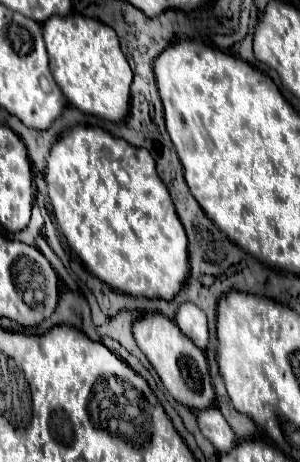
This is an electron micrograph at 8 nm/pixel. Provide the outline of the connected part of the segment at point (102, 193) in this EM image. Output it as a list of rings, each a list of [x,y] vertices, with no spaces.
[[[73,126],[51,148],[45,182],[49,188],[55,220],[67,244],[77,252],[89,272],[93,272],[117,292],[173,300],[189,276],[187,236],[181,220],[175,214],[165,184],[155,172],[155,162],[145,148],[139,148],[137,152],[137,148],[127,144],[127,150],[121,154],[121,150],[117,152],[115,138],[111,144],[103,140],[99,130],[89,126]]]

